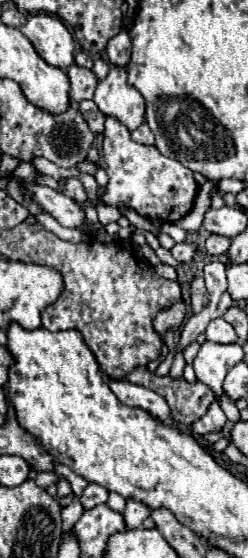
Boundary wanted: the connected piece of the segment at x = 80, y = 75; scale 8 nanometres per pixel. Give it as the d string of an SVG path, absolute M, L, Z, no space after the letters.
M72 65L72 67L68 67L68 77L70 77L70 97L74 101L92 99L94 89L98 85L98 79L90 69Z

